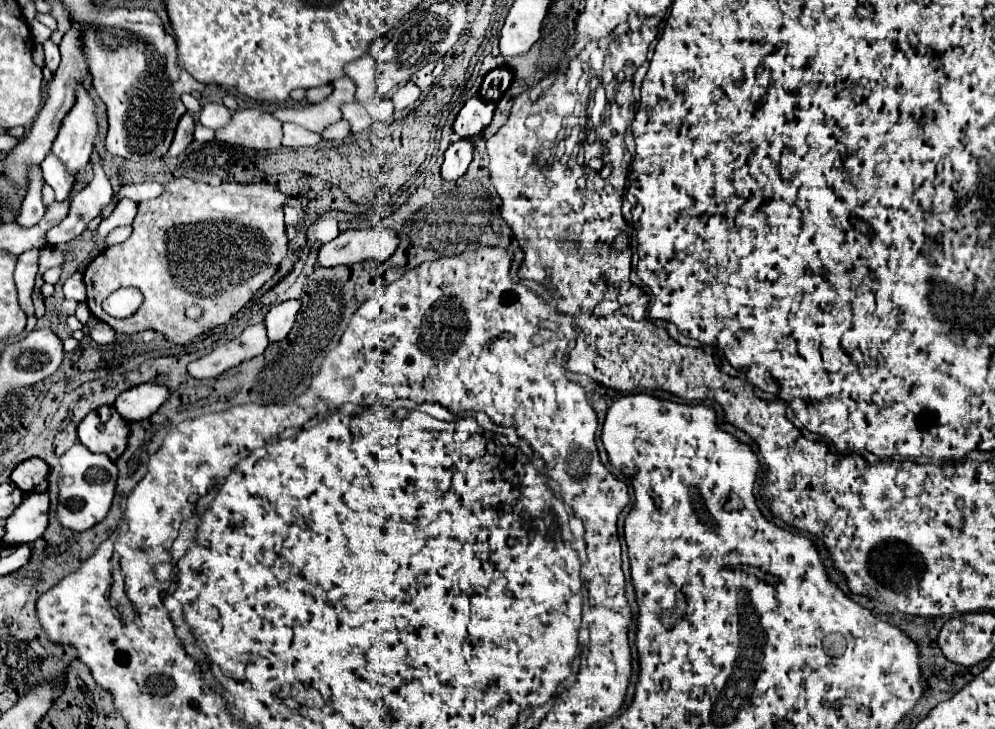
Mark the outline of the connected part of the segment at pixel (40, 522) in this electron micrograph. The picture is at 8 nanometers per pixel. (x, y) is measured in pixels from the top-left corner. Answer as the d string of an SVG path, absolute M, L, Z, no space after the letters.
M32 493L28 495L20 507L6 519L6 535L4 543L20 545L34 543L48 527L48 511L50 497L48 493Z

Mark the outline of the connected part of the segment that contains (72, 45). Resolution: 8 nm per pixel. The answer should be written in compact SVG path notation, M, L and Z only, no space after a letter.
M72 25L70 31L66 31L62 43L60 43L60 55L62 55L62 61L60 61L60 67L58 71L54 73L50 85L48 85L48 99L42 107L42 111L38 113L38 119L34 121L30 133L20 139L20 143L6 155L6 169L12 177L14 183L18 183L18 189L20 189L20 195L22 191L26 191L28 187L28 163L32 165L40 165L44 161L44 157L48 155L54 139L56 139L56 133L58 133L58 127L60 127L60 121L64 119L64 115L68 113L68 109L74 105L74 89L76 85L82 83L82 79L88 75L88 67L86 67L86 61L84 61L84 55L82 55L82 49L80 49L80 29L78 25Z

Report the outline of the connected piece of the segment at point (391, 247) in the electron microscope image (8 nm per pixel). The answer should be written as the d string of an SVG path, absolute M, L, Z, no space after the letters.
M348 229L336 239L324 243L318 253L318 263L322 267L352 265L362 261L388 261L398 249L398 235L394 229Z

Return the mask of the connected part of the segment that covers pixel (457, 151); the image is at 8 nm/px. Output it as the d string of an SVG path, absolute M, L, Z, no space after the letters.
M460 139L456 143L452 143L446 153L444 153L444 163L442 163L442 177L446 181L456 181L460 179L468 165L472 163L472 155L474 155L474 143L472 139Z

